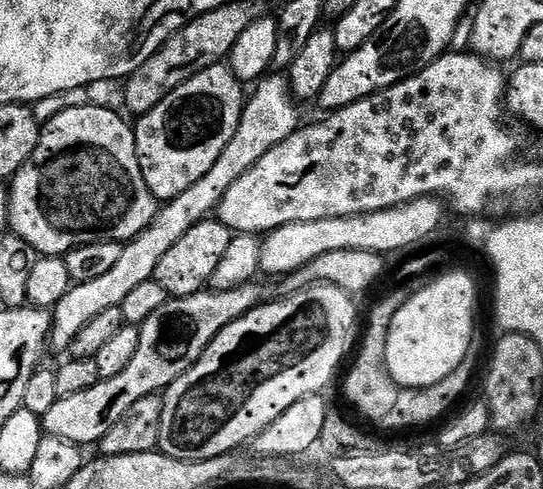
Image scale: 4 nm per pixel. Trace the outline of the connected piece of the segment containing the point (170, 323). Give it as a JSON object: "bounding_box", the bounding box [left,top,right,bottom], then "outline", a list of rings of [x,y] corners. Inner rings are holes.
{"bounding_box":[41,282,266,446],"outline":[[[261,282],[235,286],[226,292],[202,290],[190,296],[166,299],[165,304],[139,326],[139,350],[135,350],[135,358],[123,367],[123,372],[98,380],[91,390],[58,396],[55,406],[41,417],[44,435],[63,438],[78,446],[100,445],[103,434],[107,434],[107,430],[111,430],[111,426],[115,426],[115,422],[119,422],[119,418],[123,418],[139,398],[164,393],[203,355],[209,343],[231,321],[243,318],[266,300]]]}

